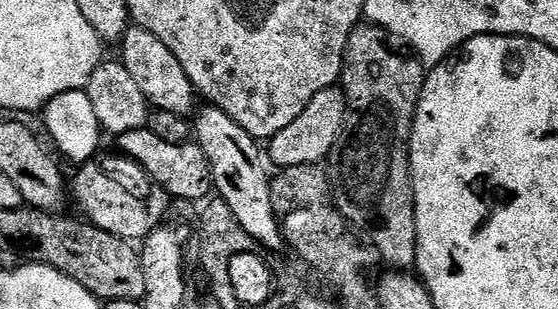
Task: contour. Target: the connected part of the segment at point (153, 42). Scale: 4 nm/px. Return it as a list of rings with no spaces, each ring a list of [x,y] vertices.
[[[133,25],[124,33],[118,49],[126,72],[130,72],[138,88],[142,88],[142,96],[146,96],[149,107],[185,116],[193,113],[198,102],[196,89],[192,87],[186,72],[182,72],[182,64],[178,64],[174,52],[170,52],[170,48],[166,48],[166,44],[162,44],[154,32],[146,32],[142,27]]]

